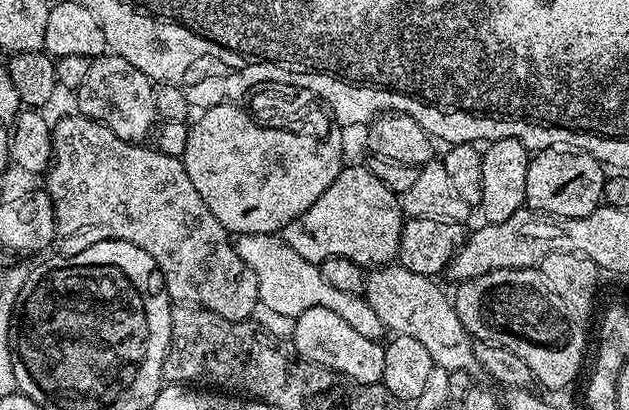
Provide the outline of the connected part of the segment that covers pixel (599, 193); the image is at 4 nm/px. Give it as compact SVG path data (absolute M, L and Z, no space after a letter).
M562 147L544 148L531 156L529 170L525 174L526 207L534 212L547 212L550 216L564 216L565 218L581 218L593 209L600 207L603 199L603 182L605 179L604 165L600 164L588 152L578 150L564 150Z

